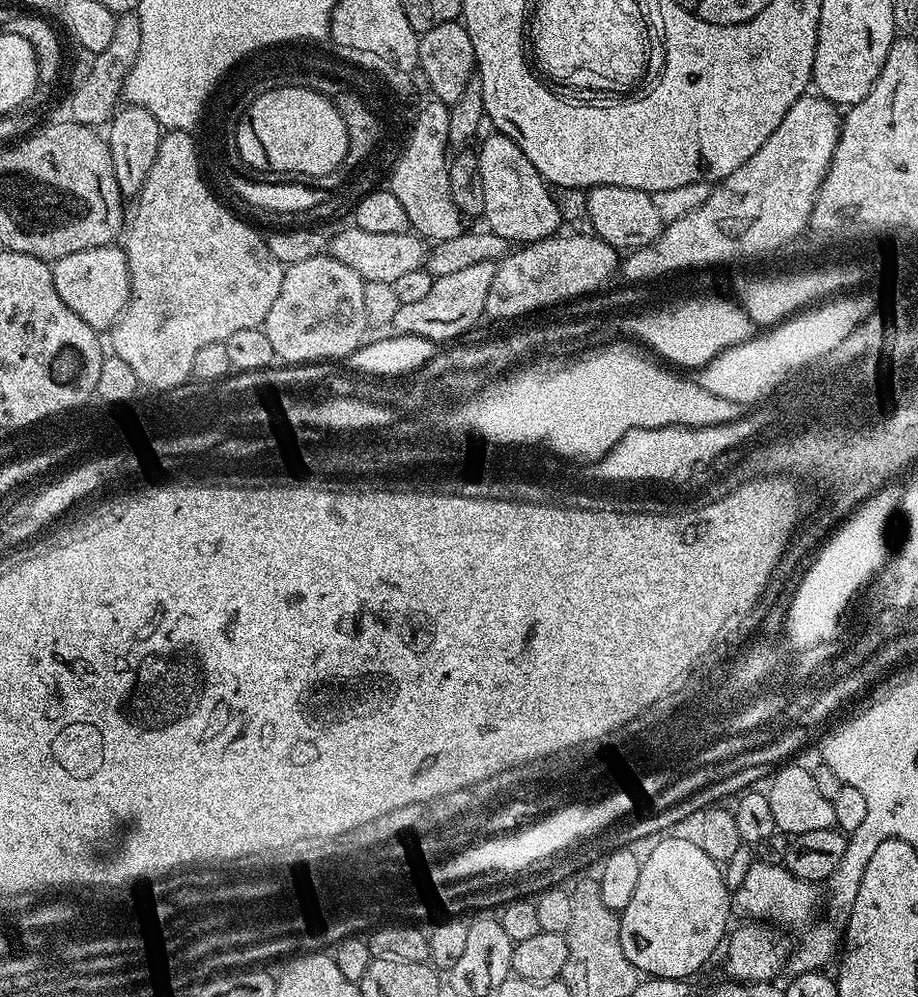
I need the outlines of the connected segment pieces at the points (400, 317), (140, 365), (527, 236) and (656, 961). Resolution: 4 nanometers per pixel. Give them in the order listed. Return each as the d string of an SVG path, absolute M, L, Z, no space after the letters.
M478 262L466 270L446 274L433 279L430 291L419 302L406 302L398 306L391 327L402 335L420 335L422 338L443 342L468 332L484 316L486 294L490 294L490 282L494 282L496 264Z
M169 136L158 150L160 161L149 177L140 214L130 218L126 232L132 298L111 329L110 337L111 351L138 374L141 385L145 389L157 388L164 394L167 388L176 390L189 383L194 354L198 354L202 346L223 344L230 334L238 334L238 330L263 325L270 306L274 306L274 298L278 298L278 290L282 290L285 265L272 256L253 225L244 219L236 223L205 191L187 136Z
M499 134L479 141L478 166L485 190L485 210L482 217L487 231L509 242L523 246L548 236L557 235L560 208L552 197L553 189L538 174L526 154L514 141Z
M671 834L653 844L656 845L649 850L648 857L643 857L633 897L619 913L622 950L641 974L661 980L688 980L715 954L716 947L725 943L730 928L728 915L733 915L734 900L720 873L721 865L712 860L710 854Z

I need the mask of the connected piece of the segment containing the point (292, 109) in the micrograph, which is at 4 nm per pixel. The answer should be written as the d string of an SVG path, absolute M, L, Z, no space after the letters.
M295 86L287 87L271 88L261 96L253 98L251 104L243 109L235 128L240 160L260 172L301 172L304 176L300 176L304 178L323 178L339 164L343 164L344 155L348 153L348 135L342 122L342 114L335 103L320 92Z

